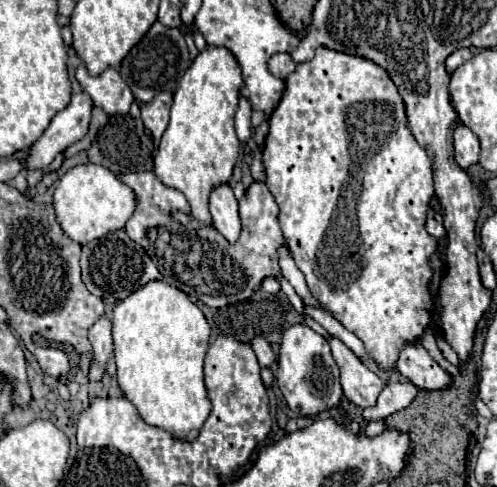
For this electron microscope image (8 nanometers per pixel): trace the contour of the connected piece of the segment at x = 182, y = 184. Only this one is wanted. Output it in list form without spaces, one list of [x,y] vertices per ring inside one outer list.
[[[208,45],[184,71],[174,91],[170,125],[162,135],[158,155],[154,157],[154,173],[164,185],[174,187],[186,195],[192,213],[174,213],[174,219],[184,223],[186,227],[198,229],[212,223],[212,217],[208,213],[208,195],[216,185],[228,183],[228,179],[232,177],[232,169],[240,153],[234,115],[242,89],[244,79],[236,57],[232,57],[232,51]]]

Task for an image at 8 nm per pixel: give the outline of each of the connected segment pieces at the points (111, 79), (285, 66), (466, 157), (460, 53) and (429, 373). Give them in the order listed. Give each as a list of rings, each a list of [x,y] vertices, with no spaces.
[[[78,65],[76,79],[84,87],[84,91],[92,97],[96,107],[102,107],[108,115],[124,115],[128,113],[134,97],[132,89],[128,89],[126,81],[120,77],[116,69],[106,69],[102,75],[92,77],[84,65]]]
[[[276,53],[276,55],[272,55],[270,61],[268,61],[270,73],[272,73],[274,77],[278,77],[278,79],[286,79],[290,73],[294,73],[294,67],[296,67],[296,65],[294,65],[290,53]]]
[[[464,125],[456,127],[454,131],[454,149],[456,149],[456,163],[462,169],[468,169],[470,165],[478,163],[480,157],[480,141],[478,137]]]
[[[458,49],[458,51],[454,51],[448,59],[446,59],[446,69],[448,69],[448,73],[452,73],[456,67],[460,67],[462,63],[466,63],[466,61],[470,61],[474,55],[472,55],[472,51],[470,49]]]
[[[418,341],[408,343],[400,349],[396,369],[420,389],[444,389],[450,385],[450,375],[430,357],[430,353]]]

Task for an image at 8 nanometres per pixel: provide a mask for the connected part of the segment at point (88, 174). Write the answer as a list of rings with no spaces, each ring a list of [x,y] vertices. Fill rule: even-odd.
[[[86,163],[76,165],[62,175],[54,191],[54,209],[62,231],[80,245],[86,245],[94,239],[106,237],[108,233],[124,229],[128,217],[132,217],[132,213],[136,211],[136,193],[132,193],[128,185],[114,177],[110,169]]]

